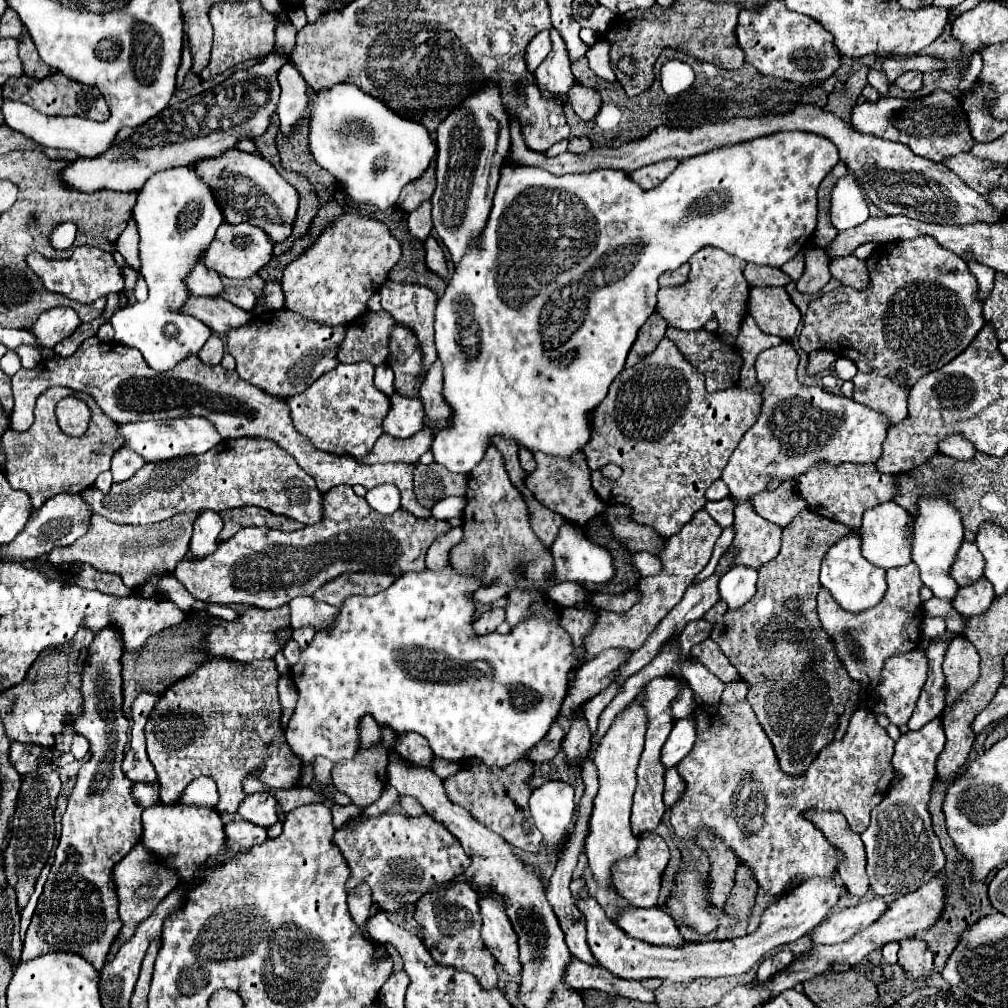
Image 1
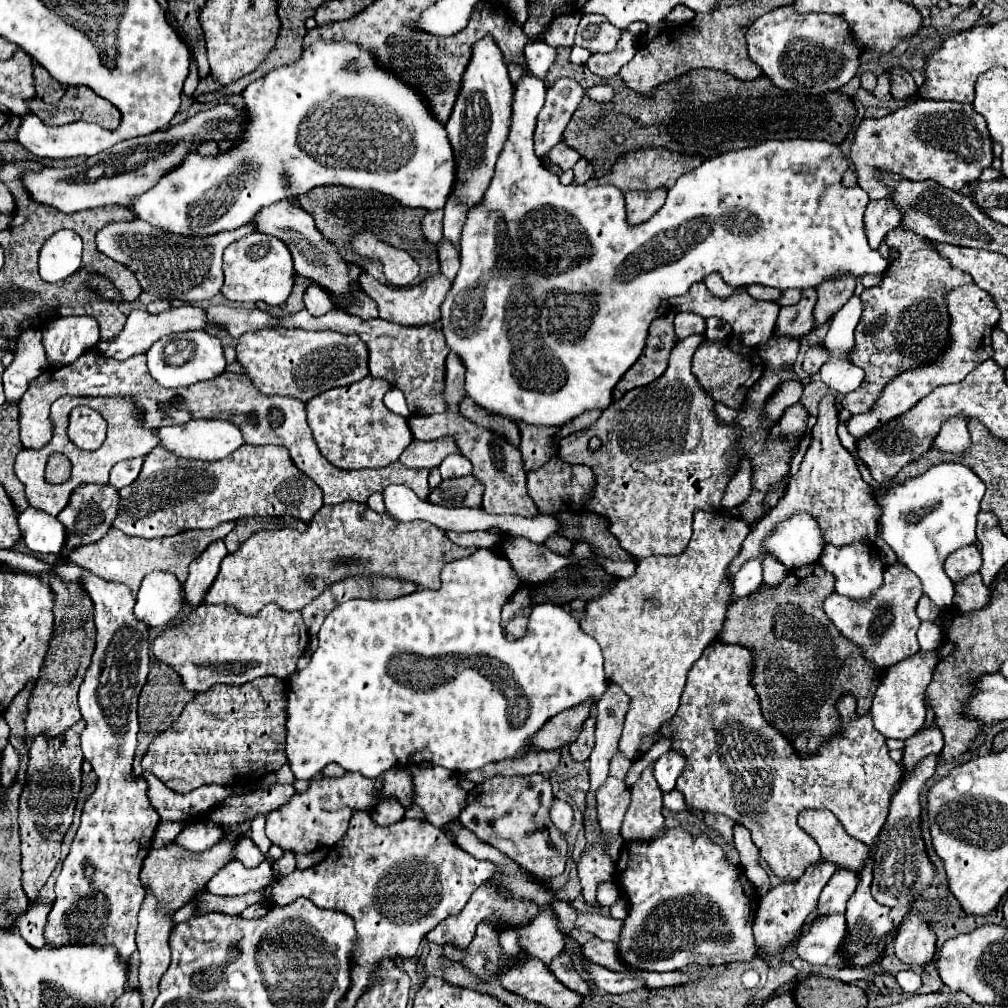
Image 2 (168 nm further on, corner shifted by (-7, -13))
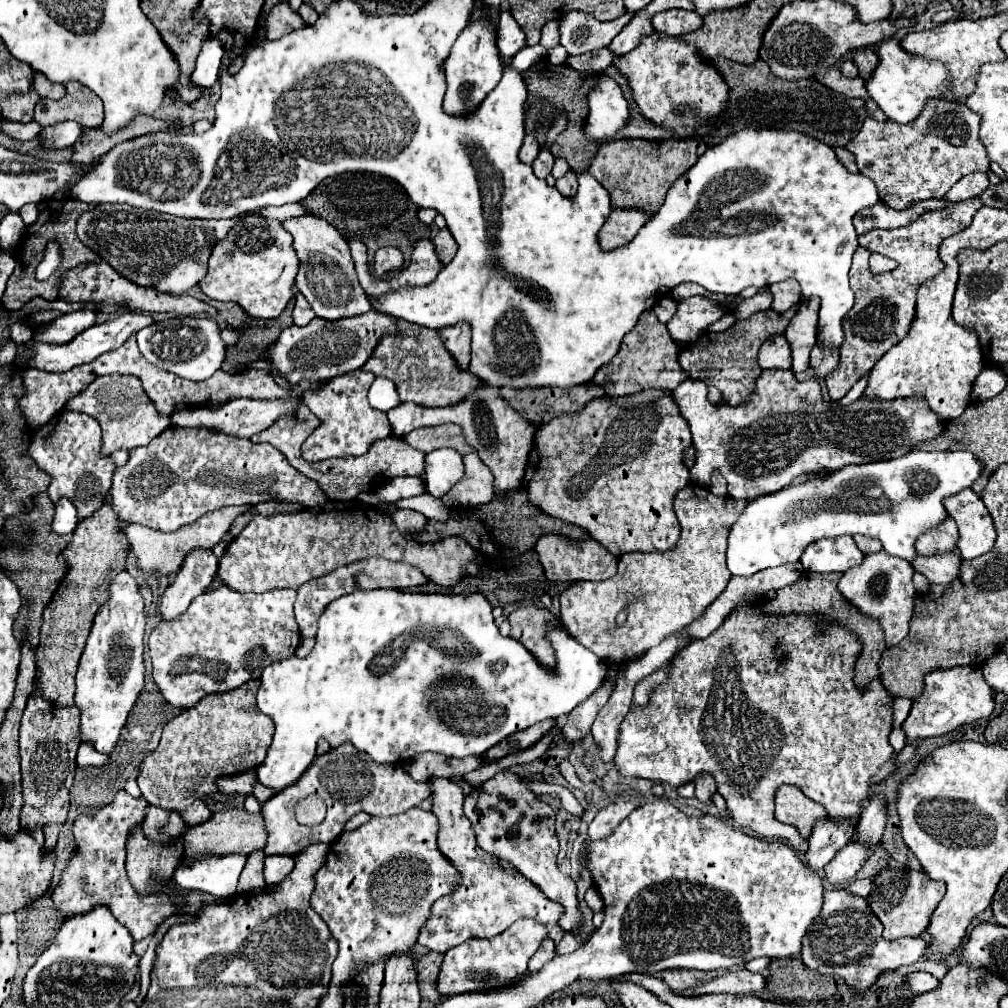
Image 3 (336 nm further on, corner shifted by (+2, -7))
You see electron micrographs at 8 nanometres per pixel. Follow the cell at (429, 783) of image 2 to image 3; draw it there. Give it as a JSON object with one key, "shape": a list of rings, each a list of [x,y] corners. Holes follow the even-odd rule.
{"shape":[[[449,779],[429,781],[433,789],[433,813],[439,819],[437,845],[441,855],[453,863],[461,875],[461,885],[455,893],[435,901],[425,925],[419,929],[417,943],[437,953],[445,953],[455,945],[471,937],[493,937],[503,933],[513,921],[521,917],[533,917],[543,925],[557,923],[561,917],[561,905],[549,901],[529,879],[517,869],[501,869],[499,857],[485,853],[475,839],[475,829],[463,813],[463,793]]]}

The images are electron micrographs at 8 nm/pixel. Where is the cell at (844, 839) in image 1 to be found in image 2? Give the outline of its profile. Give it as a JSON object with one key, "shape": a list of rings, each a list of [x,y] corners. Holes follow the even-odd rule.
{"shape":[[[802,811],[798,825],[816,839],[822,851],[822,859],[834,863],[838,869],[848,869],[860,875],[862,867],[870,861],[870,851],[864,843],[852,839],[834,813],[822,811]]]}

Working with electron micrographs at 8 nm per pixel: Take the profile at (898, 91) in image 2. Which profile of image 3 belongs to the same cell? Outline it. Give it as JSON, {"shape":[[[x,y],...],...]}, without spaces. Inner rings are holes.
{"shape":[[[859,49],[853,55],[853,63],[859,67],[859,77],[867,81],[869,73],[873,73],[873,65],[877,63],[877,55],[871,49]]]}

